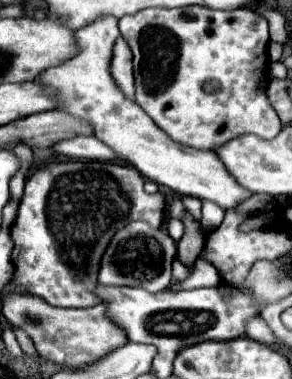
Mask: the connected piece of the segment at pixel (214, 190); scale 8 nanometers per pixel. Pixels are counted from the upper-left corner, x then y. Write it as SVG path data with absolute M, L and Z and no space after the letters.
M114 16L96 18L90 26L84 26L76 32L80 52L68 62L48 68L38 76L38 82L50 86L56 98L62 102L60 110L80 116L94 126L94 136L108 144L118 156L132 164L144 178L168 186L178 194L194 196L198 200L212 200L224 210L236 208L252 196L250 190L238 186L236 178L226 170L216 152L194 150L180 142L174 142L164 130L160 130L152 118L134 102L124 98L110 76L110 58L112 46L120 36L118 20Z

